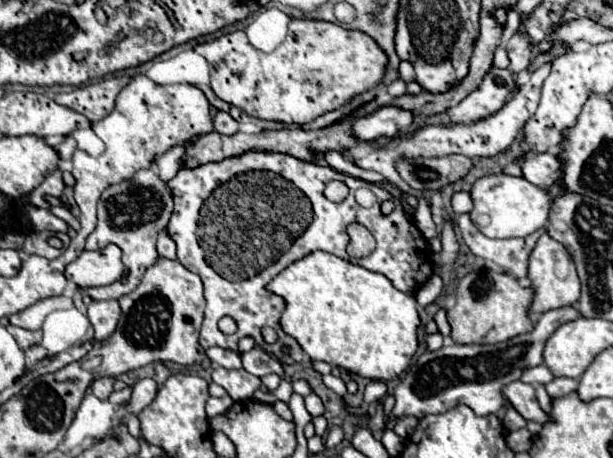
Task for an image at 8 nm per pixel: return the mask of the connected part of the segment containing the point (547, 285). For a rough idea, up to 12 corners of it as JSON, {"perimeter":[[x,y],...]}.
{"perimeter":[[546,233],[528,259],[530,313],[580,297],[572,257]]}

